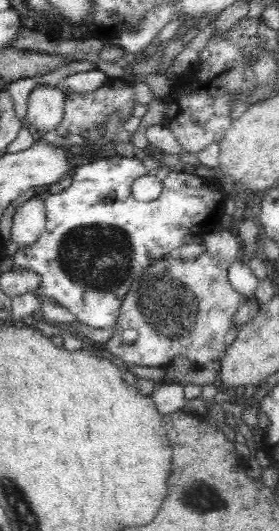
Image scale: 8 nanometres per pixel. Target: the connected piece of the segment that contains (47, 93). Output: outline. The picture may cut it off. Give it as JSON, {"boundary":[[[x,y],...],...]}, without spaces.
{"boundary":[[[35,86],[28,99],[27,124],[42,134],[55,130],[61,124],[65,100],[60,86]]]}

